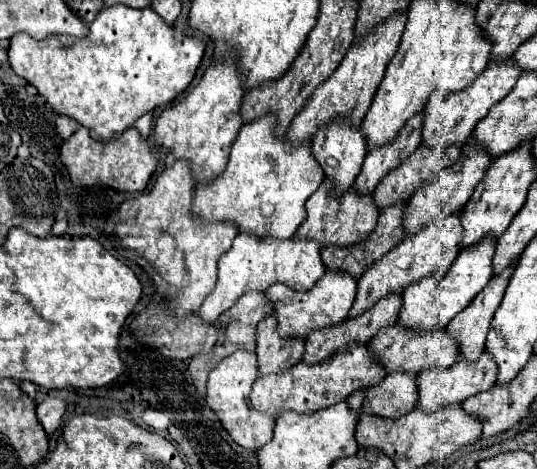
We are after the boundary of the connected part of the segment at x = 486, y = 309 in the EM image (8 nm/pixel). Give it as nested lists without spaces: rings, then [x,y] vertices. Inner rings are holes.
[[[509,268],[505,276],[497,276],[497,280],[489,280],[489,284],[475,296],[475,300],[461,312],[457,318],[453,318],[447,326],[449,336],[457,342],[459,354],[463,354],[463,360],[477,362],[483,348],[485,348],[485,336],[491,324],[491,318],[495,310],[499,308],[499,302],[503,298],[503,292],[507,288],[509,276],[515,268]]]

